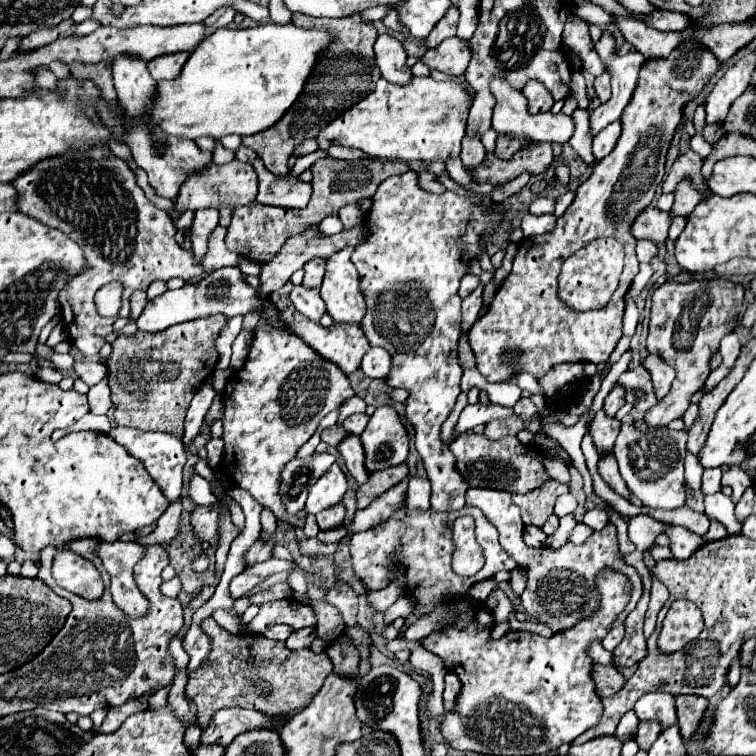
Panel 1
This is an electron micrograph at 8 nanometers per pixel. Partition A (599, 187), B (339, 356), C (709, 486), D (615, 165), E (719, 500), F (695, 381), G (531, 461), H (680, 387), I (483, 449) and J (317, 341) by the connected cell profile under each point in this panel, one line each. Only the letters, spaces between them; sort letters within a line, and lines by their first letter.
A D
B J
C
E
F H
G I

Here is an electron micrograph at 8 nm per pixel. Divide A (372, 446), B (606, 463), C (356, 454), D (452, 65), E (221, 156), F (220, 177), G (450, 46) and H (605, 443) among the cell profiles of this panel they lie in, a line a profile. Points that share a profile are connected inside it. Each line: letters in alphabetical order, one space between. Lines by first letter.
A
B
C
D G
E
F
H

